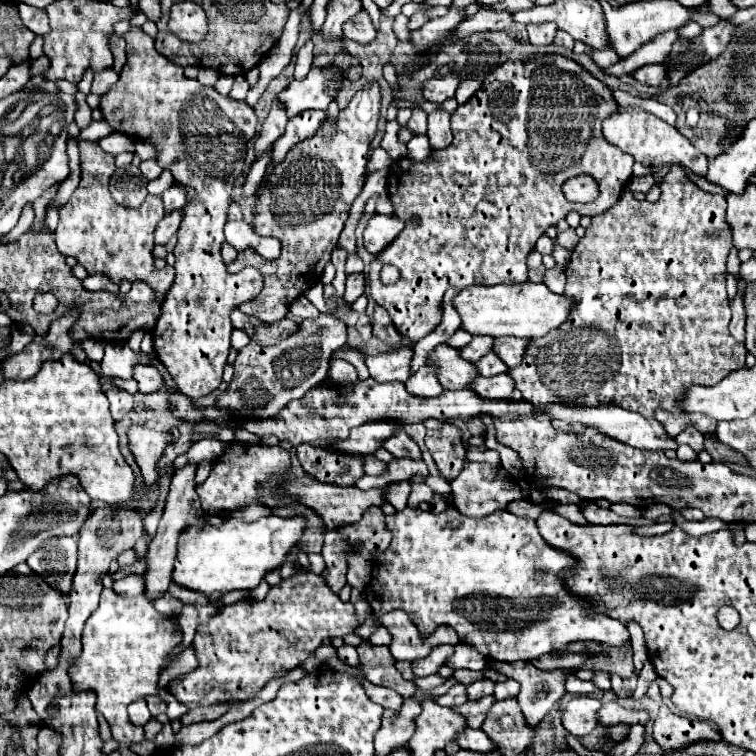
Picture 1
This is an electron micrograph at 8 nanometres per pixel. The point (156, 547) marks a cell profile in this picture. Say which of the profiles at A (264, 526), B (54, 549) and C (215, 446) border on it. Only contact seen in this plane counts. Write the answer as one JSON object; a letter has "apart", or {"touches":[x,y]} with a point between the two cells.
{"A":{"touches":[177,546]},"B":"apart","C":{"touches":[186,463]}}

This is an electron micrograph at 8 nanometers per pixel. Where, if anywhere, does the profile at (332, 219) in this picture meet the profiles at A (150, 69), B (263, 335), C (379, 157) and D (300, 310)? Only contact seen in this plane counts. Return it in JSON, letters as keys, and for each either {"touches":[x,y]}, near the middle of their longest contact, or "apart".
{"A":{"touches":[241,270]},"B":{"touches":[259,318]},"C":{"touches":[367,162]},"D":{"touches":[293,302]}}

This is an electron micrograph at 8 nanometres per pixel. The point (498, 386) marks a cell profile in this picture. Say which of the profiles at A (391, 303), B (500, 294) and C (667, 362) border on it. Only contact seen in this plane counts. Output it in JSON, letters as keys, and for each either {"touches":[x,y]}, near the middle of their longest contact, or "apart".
{"A":"apart","B":"apart","C":{"touches":[510,378]}}

